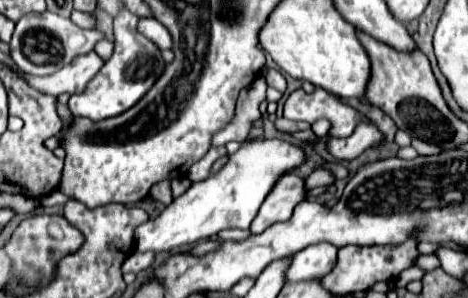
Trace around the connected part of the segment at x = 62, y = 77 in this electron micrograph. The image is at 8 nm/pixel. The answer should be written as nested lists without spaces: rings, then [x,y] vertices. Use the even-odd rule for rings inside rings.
[[[85,53],[77,55],[69,65],[65,65],[61,71],[49,77],[29,77],[29,75],[19,75],[23,77],[33,89],[39,89],[45,95],[61,95],[61,93],[79,93],[85,89],[85,85],[97,75],[97,71],[103,67],[103,59],[97,53]]]

